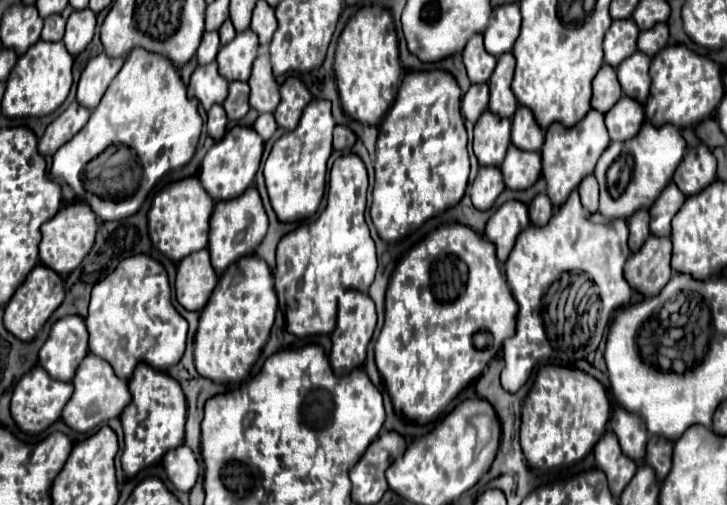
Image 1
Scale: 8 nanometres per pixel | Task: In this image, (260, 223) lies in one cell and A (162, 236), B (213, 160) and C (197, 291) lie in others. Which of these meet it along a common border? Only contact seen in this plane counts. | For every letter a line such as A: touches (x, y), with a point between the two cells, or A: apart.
A: touches (208, 224)
B: touches (234, 198)
C: touches (212, 263)

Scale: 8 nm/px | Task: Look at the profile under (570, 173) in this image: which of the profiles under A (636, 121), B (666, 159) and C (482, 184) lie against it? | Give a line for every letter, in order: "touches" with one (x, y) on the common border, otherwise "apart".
A: touches (606, 128)
B: touches (600, 156)
C: apart

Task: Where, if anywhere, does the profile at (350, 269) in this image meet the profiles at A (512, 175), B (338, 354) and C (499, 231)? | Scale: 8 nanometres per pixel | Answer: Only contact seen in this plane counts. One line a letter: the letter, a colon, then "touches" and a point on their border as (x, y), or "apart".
A: apart
B: touches (337, 304)
C: apart

